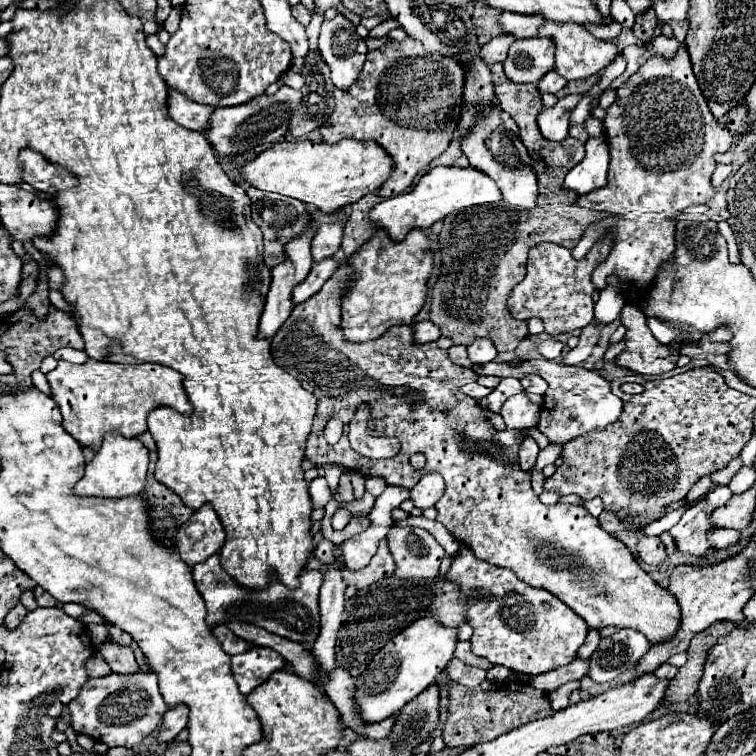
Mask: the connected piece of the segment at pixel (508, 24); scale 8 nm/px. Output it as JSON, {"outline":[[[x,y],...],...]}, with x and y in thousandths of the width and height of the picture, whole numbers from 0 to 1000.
{"outline":[[[665,16],[660,21],[660,34],[665,45],[676,45],[684,53],[710,48],[716,32],[718,32],[716,21],[692,21],[692,19],[676,19],[676,16]]]}

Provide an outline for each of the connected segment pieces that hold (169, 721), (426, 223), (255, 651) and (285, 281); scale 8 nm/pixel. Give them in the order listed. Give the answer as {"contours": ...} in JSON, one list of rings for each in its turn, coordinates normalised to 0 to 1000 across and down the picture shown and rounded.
{"contours":[[[[242,931],[221,939],[218,950],[216,950],[216,960],[208,968],[208,981],[224,984],[226,979],[231,979],[231,974],[247,960],[247,947],[250,947],[250,942]]],[[[575,220],[562,233],[554,235],[554,241],[549,243],[549,249],[544,254],[517,259],[517,262],[499,267],[488,280],[488,291],[499,302],[509,304],[512,312],[520,315],[520,320],[530,320],[546,302],[562,304],[602,278],[612,278],[612,275],[634,272],[634,270],[649,270],[649,267],[660,267],[660,265],[663,265],[663,254],[644,230],[639,230],[623,220],[620,222]]],[[[332,857],[321,865],[306,868],[306,884],[316,913],[327,921],[335,910],[353,902],[361,889],[369,889],[380,881],[374,868],[358,857]]],[[[411,294],[409,302],[401,310],[396,310],[396,312],[390,312],[390,317],[380,320],[380,325],[377,325],[377,339],[380,341],[358,357],[358,381],[356,381],[356,389],[351,394],[351,407],[348,407],[345,426],[343,426],[343,447],[358,447],[372,434],[372,429],[380,423],[380,418],[385,415],[385,410],[388,410],[385,386],[388,386],[388,381],[393,376],[398,376],[406,368],[406,362],[409,362],[409,357],[414,352],[414,341],[411,341],[411,315],[417,312],[417,304],[419,302]]]]}

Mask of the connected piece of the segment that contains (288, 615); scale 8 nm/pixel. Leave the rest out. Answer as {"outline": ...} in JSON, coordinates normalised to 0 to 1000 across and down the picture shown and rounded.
{"outline":[[[282,733],[269,746],[255,749],[255,765],[261,772],[263,786],[274,802],[274,825],[295,825],[300,820],[316,820],[351,831],[366,841],[374,841],[388,849],[406,849],[409,854],[417,852],[422,841],[422,778],[427,772],[427,759],[422,754],[406,754],[398,759],[398,778],[382,780],[369,767],[358,770],[353,780],[324,780],[319,778],[290,746],[290,733]]]}

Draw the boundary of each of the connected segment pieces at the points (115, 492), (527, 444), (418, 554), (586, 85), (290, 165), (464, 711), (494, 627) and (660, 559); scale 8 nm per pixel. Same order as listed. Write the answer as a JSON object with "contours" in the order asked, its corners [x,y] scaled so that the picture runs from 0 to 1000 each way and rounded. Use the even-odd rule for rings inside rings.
{"contours":[[[[152,571],[139,574],[136,590],[126,601],[126,606],[115,614],[112,630],[99,643],[104,656],[131,656],[131,659],[165,659],[181,656],[192,646],[192,630],[197,616],[197,595],[187,587],[184,579],[165,579]]],[[[692,579],[692,585],[687,587],[687,619],[689,622],[702,622],[708,608],[710,608],[710,601],[713,601],[713,590],[705,579]]],[[[520,696],[512,717],[525,746],[525,765],[575,765],[581,757],[589,728],[565,701]]],[[[795,95],[787,98],[787,103],[774,103],[774,106],[763,106],[763,108],[750,108],[739,122],[737,122],[737,130],[747,130],[753,124],[771,124],[776,122],[787,108],[792,108],[795,103]]],[[[401,185],[364,190],[335,214],[324,217],[319,233],[343,251],[369,254],[417,270],[430,283],[440,283],[483,257],[501,251],[517,233],[517,225],[517,206],[496,185],[451,185],[440,193],[433,188]]],[[[642,899],[631,910],[618,910],[618,907],[599,902],[594,910],[594,918],[597,918],[594,952],[586,966],[586,979],[594,989],[628,987],[636,981],[647,981],[647,979],[655,979],[657,974],[671,971],[702,952],[731,944],[724,915],[710,913],[702,905],[697,905],[697,907],[692,907],[687,902],[652,905],[649,899]]],[[[610,722],[610,733],[599,738],[591,765],[610,775],[615,786],[628,780],[642,780],[649,786],[647,794],[626,794],[618,802],[620,825],[628,831],[623,844],[626,862],[628,868],[644,870],[649,878],[663,878],[689,892],[713,894],[755,878],[776,844],[779,828],[750,799],[731,786],[724,786],[724,780],[700,778],[671,751],[631,741],[618,722]]],[[[851,709],[843,720],[843,733],[845,738],[853,743],[853,746],[877,746],[880,738],[882,738],[882,730],[880,730],[880,722],[874,720],[872,712],[866,709]]]]}

